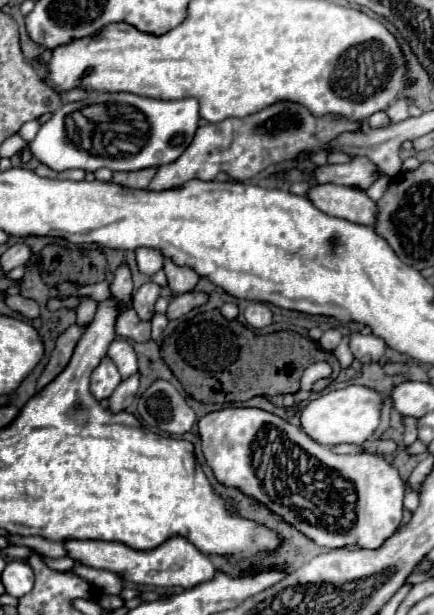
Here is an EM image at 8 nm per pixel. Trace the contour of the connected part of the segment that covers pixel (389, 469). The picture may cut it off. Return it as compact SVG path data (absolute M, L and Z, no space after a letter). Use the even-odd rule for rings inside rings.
M221 409L205 415L199 421L199 435L203 455L211 465L215 477L229 485L239 487L249 497L265 503L271 511L281 515L295 529L305 533L317 545L345 547L359 545L363 549L379 547L403 517L403 479L397 469L377 455L337 455L329 447L319 445L299 427L283 421L281 417L263 409Z

